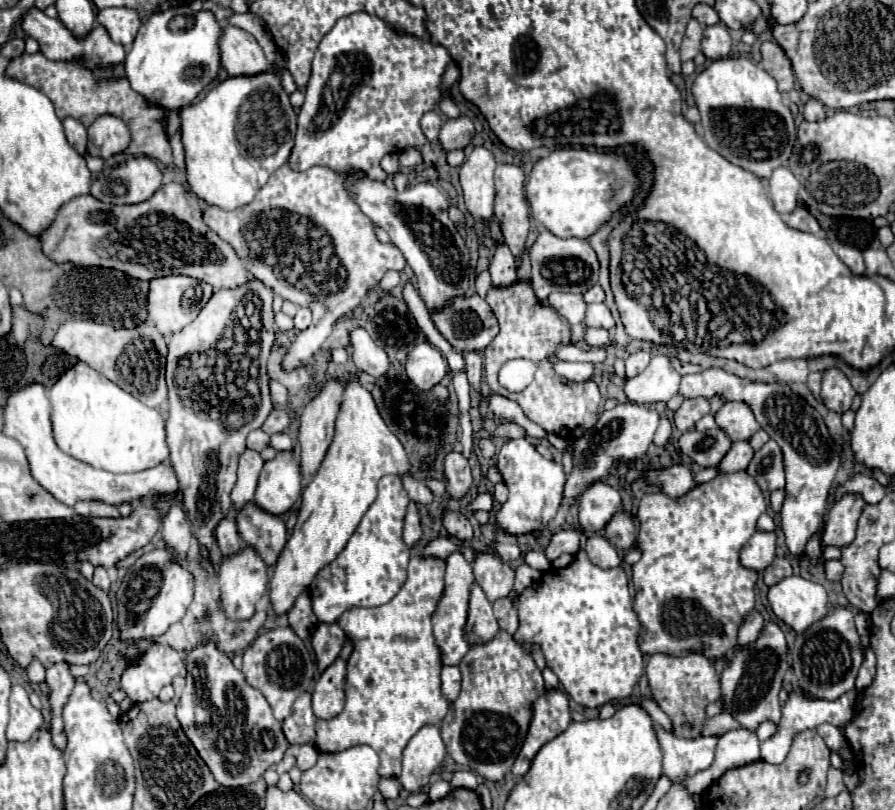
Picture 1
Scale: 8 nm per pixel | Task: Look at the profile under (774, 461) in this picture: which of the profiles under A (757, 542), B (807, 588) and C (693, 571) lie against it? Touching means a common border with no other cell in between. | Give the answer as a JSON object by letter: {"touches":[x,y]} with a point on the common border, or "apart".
{"A":"apart","B":"apart","C":{"touches":[755,481]}}

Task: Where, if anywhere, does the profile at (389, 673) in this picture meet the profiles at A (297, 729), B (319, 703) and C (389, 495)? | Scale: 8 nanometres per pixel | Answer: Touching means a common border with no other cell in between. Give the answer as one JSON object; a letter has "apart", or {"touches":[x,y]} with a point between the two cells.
{"A":{"touches":[314,730]},"B":{"touches":[344,696]},"C":{"touches":[384,603]}}

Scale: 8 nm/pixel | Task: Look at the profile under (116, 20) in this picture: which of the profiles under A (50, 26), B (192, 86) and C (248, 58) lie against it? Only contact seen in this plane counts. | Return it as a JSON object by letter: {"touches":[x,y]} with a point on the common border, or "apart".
{"A":{"touches":[111,37]},"B":{"touches":[135,34]},"C":"apart"}

